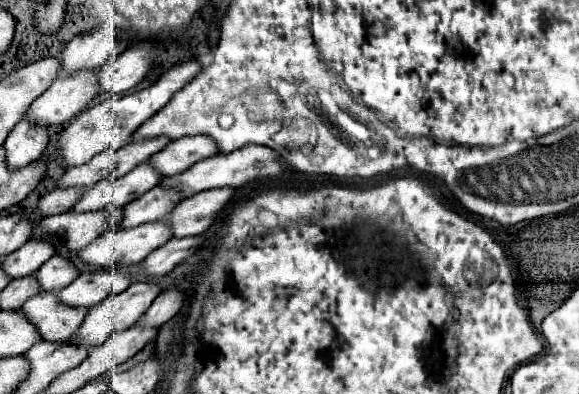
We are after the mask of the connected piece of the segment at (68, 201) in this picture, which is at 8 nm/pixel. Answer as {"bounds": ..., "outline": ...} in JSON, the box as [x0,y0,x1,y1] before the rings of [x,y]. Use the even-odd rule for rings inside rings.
{"bounds":[37,189,81,217],"outline":[[[55,189],[55,191],[51,191],[39,199],[37,209],[43,217],[59,215],[59,213],[69,211],[79,197],[81,197],[79,189]]]}

